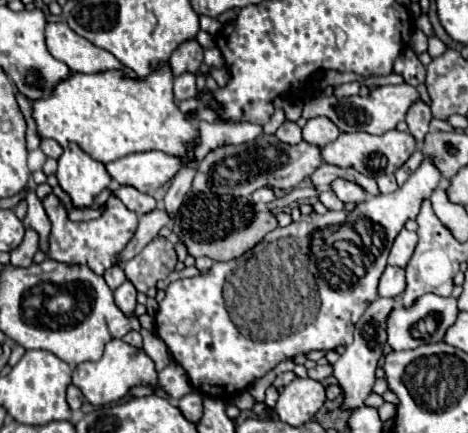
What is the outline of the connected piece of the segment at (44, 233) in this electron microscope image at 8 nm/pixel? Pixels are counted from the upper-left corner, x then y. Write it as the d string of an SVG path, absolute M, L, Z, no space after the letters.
M29 184L25 188L25 200L29 204L27 216L25 216L25 228L33 228L39 234L39 248L47 252L47 236L49 236L49 220L45 216L45 210L35 194L35 186Z

